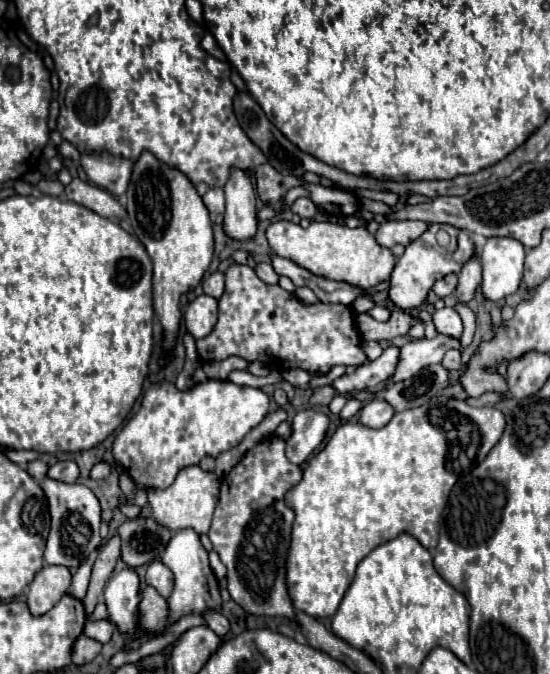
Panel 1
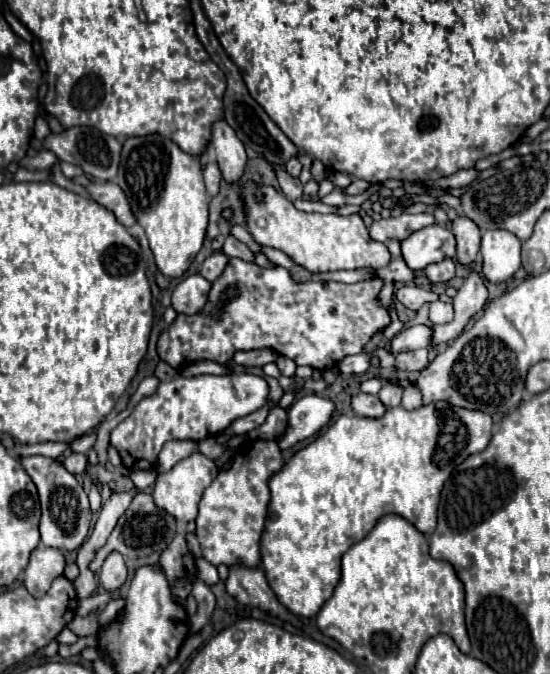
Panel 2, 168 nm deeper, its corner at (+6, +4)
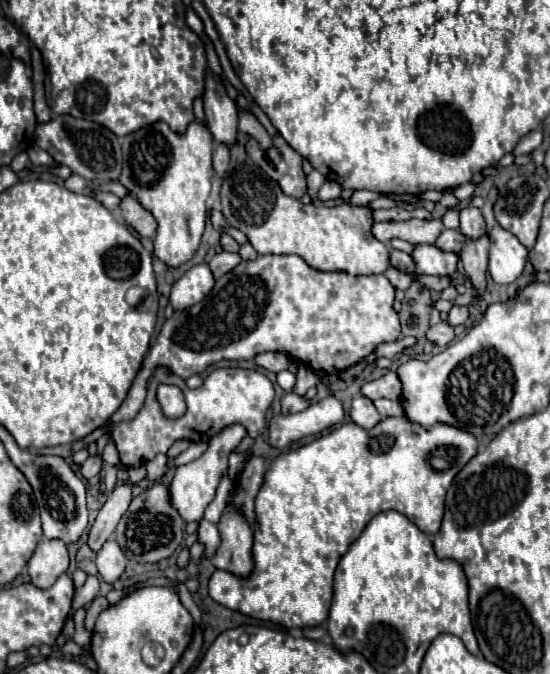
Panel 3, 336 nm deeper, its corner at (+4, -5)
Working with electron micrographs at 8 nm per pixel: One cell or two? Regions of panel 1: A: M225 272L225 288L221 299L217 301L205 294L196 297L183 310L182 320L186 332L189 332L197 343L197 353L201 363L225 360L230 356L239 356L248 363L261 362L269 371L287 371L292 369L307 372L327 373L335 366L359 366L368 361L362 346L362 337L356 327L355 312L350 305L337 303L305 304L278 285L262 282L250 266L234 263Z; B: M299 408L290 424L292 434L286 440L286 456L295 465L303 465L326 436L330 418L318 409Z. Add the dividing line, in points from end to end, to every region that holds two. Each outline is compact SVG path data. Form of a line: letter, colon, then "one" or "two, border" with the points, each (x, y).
A: two, border (218, 301), (215, 325), (206, 335), (195, 340)
B: one

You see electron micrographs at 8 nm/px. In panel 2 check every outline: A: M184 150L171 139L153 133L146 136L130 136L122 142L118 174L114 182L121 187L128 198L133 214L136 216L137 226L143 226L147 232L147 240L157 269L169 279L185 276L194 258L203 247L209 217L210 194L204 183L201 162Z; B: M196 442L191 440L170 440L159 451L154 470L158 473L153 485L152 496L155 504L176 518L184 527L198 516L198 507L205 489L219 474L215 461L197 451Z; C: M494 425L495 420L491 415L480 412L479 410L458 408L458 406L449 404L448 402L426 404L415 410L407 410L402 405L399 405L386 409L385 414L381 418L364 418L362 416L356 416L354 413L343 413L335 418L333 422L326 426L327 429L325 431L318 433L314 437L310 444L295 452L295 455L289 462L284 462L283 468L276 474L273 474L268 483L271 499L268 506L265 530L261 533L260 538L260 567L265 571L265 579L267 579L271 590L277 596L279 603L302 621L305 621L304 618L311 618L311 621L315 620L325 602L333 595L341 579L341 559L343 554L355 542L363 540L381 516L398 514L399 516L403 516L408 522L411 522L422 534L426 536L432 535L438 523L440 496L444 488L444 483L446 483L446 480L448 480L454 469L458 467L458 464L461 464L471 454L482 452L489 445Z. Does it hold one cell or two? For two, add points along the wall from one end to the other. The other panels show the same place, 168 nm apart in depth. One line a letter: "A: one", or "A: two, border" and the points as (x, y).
A: one
B: two, border (196, 451), (179, 459), (166, 471), (158, 473)
C: one

